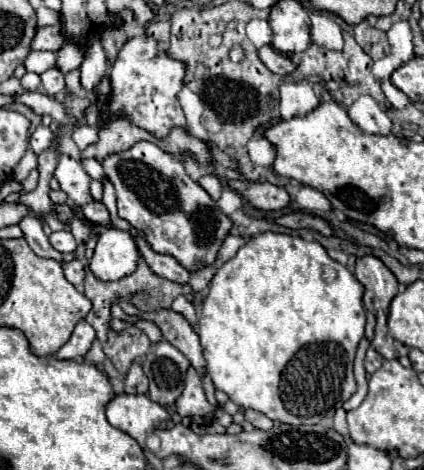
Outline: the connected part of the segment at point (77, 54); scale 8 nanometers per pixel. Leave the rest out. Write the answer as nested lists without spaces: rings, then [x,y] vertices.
[[[65,44],[61,46],[61,50],[57,52],[57,68],[61,72],[71,72],[71,70],[77,70],[83,62],[83,54],[81,50],[75,46],[75,44]]]

